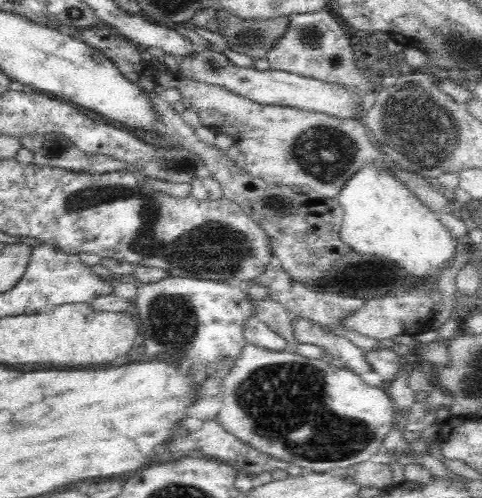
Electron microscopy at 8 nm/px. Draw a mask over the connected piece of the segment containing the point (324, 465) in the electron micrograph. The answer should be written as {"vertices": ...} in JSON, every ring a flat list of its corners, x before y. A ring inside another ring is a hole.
{"vertices":[[248,344,240,360,223,381,220,410,215,418,219,425,250,448,272,458,298,464,303,470,313,473,333,472,340,477,357,464,370,461,383,446,396,419,386,388,368,386,362,377,348,368,336,368,319,359,304,358,290,350,271,352]]}

